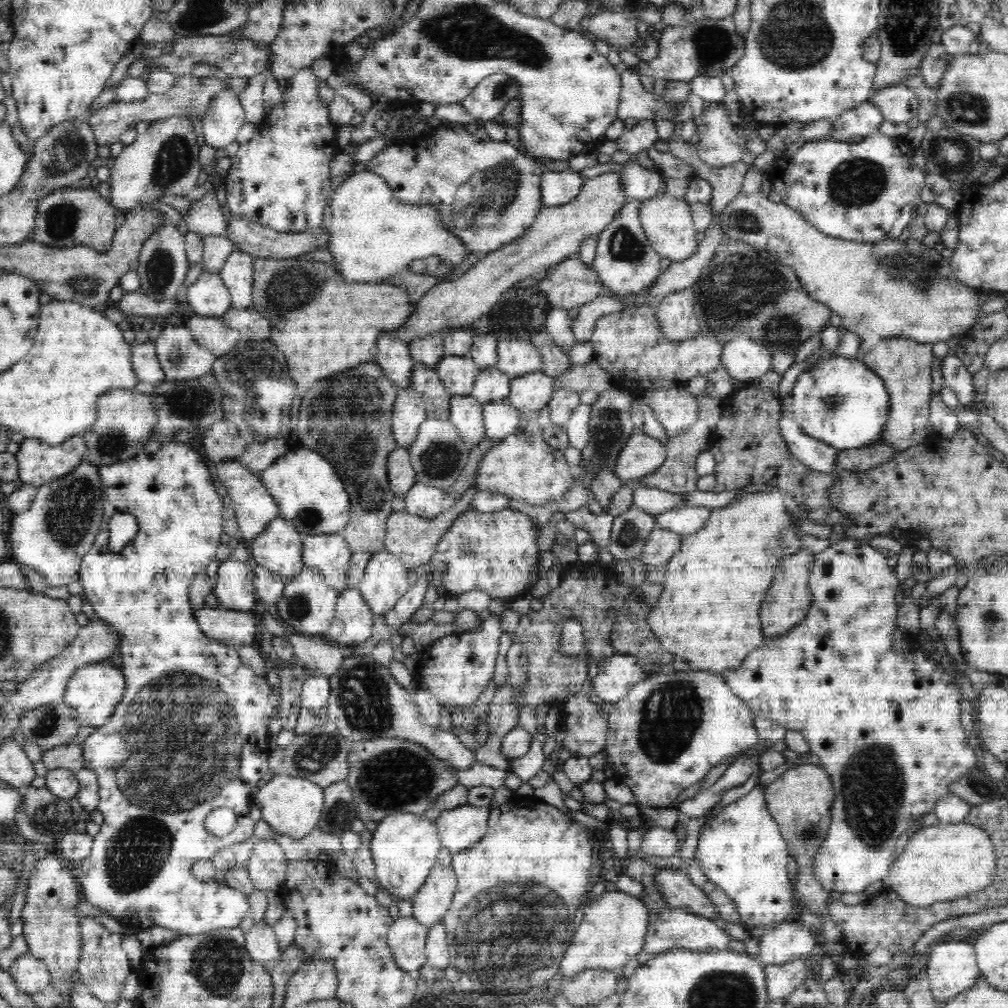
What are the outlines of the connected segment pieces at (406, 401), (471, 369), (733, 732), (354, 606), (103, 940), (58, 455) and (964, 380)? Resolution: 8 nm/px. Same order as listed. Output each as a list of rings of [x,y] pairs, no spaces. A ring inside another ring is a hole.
[[[412,388],[398,389],[393,407],[393,439],[398,447],[407,447],[415,442],[419,427],[427,420],[426,401]]]
[[[469,355],[464,356],[445,356],[434,368],[439,375],[443,386],[452,395],[471,395],[476,378],[482,371]]]
[[[690,670],[658,676],[650,674],[636,682],[624,698],[613,703],[607,717],[609,729],[605,750],[614,764],[613,777],[630,787],[639,804],[655,808],[670,807],[682,790],[706,778],[722,760],[759,746],[761,742],[752,710],[728,687],[721,673]]]
[[[360,589],[343,590],[338,595],[334,618],[324,635],[340,646],[366,643],[372,635],[372,618],[374,614]]]
[[[82,917],[80,920],[81,955],[78,974],[81,982],[98,1000],[104,1004],[114,1004],[120,1001],[126,979],[132,972],[131,960],[120,945],[122,934],[110,932],[96,918]]]
[[[82,435],[68,438],[68,441],[59,445],[25,438],[15,454],[19,464],[19,478],[24,485],[40,488],[42,484],[72,472],[84,461],[84,452],[86,442]]]
[[[945,356],[940,359],[942,363],[942,376],[944,377],[944,387],[956,393],[959,403],[964,406],[974,405],[977,398],[975,398],[975,386],[973,382],[973,375],[966,366],[962,363],[960,358],[954,356]]]

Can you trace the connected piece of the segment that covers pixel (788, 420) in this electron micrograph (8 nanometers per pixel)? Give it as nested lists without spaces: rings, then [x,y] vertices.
[[[791,414],[781,417],[781,434],[783,434],[783,440],[786,442],[788,450],[810,470],[838,471],[836,466],[838,449],[804,435]]]

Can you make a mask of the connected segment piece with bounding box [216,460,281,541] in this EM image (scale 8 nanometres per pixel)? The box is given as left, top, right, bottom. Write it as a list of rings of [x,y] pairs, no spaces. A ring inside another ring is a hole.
[[[226,460],[216,463],[216,476],[220,479],[220,484],[226,488],[227,497],[232,500],[235,517],[244,539],[251,541],[255,536],[264,532],[271,520],[281,516],[278,504],[267,492],[259,474],[248,470],[237,460]]]

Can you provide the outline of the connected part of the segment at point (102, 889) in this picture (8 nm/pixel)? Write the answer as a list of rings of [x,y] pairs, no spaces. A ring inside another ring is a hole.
[[[152,440],[144,444],[142,452],[138,452],[130,460],[118,460],[114,464],[99,467],[99,475],[102,485],[102,505],[104,505],[101,528],[94,544],[83,556],[79,566],[79,582],[83,586],[86,600],[93,606],[97,618],[112,625],[119,634],[120,647],[118,651],[122,657],[122,671],[126,679],[126,690],[122,702],[114,709],[112,716],[84,740],[82,744],[82,756],[84,767],[96,771],[99,782],[99,803],[97,810],[104,817],[100,827],[100,834],[93,838],[93,846],[89,856],[86,856],[78,866],[74,867],[76,881],[80,885],[80,895],[83,900],[98,907],[101,913],[105,913],[120,926],[137,932],[155,926],[169,928],[179,932],[180,935],[196,935],[208,931],[216,931],[223,928],[236,928],[244,918],[252,916],[252,909],[248,903],[247,895],[242,895],[226,882],[218,883],[200,882],[192,874],[192,866],[198,861],[211,860],[228,846],[244,842],[253,837],[255,822],[249,815],[252,804],[252,787],[256,786],[263,776],[269,771],[268,754],[269,748],[268,724],[272,716],[280,708],[281,693],[270,687],[265,677],[260,677],[250,666],[246,666],[238,656],[236,649],[217,641],[211,641],[204,637],[201,628],[195,619],[195,609],[189,601],[189,590],[192,579],[198,572],[206,572],[206,567],[216,559],[216,550],[223,532],[223,498],[216,492],[212,474],[206,465],[207,461],[192,447],[186,443],[161,442]],[[118,513],[130,513],[138,521],[138,534],[126,542],[120,550],[114,550],[109,546],[109,522],[112,516]],[[219,806],[231,808],[236,814],[237,822],[230,834],[220,838],[206,830],[204,820],[210,810]]]

